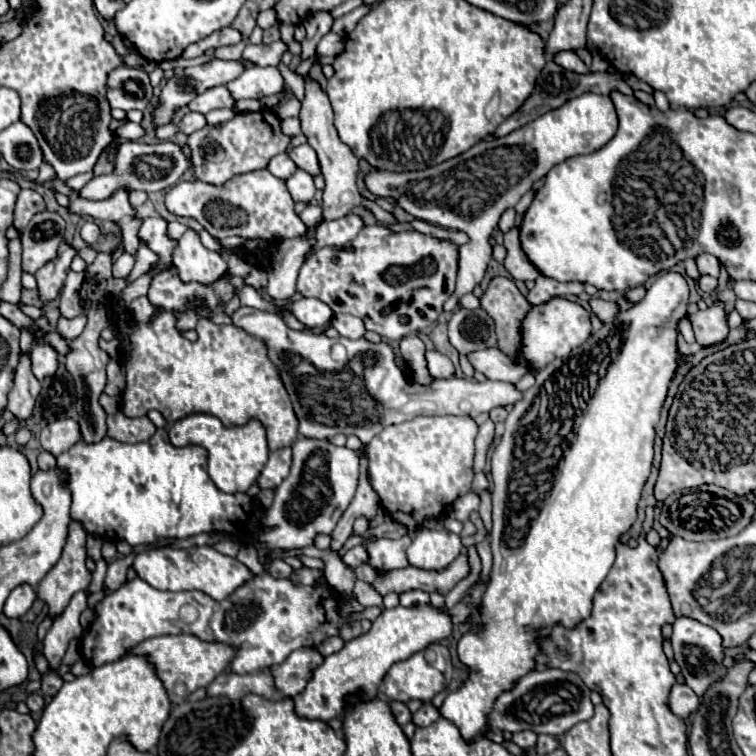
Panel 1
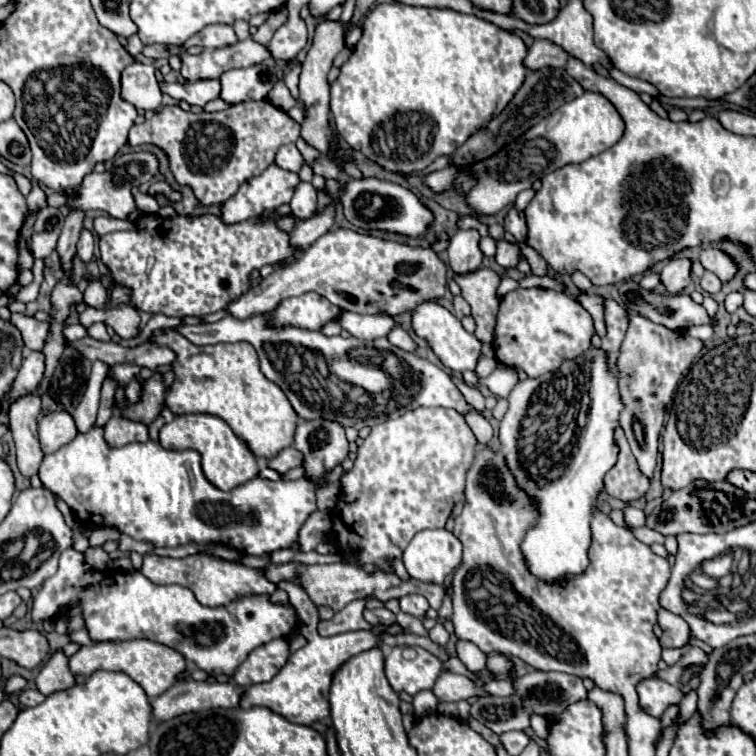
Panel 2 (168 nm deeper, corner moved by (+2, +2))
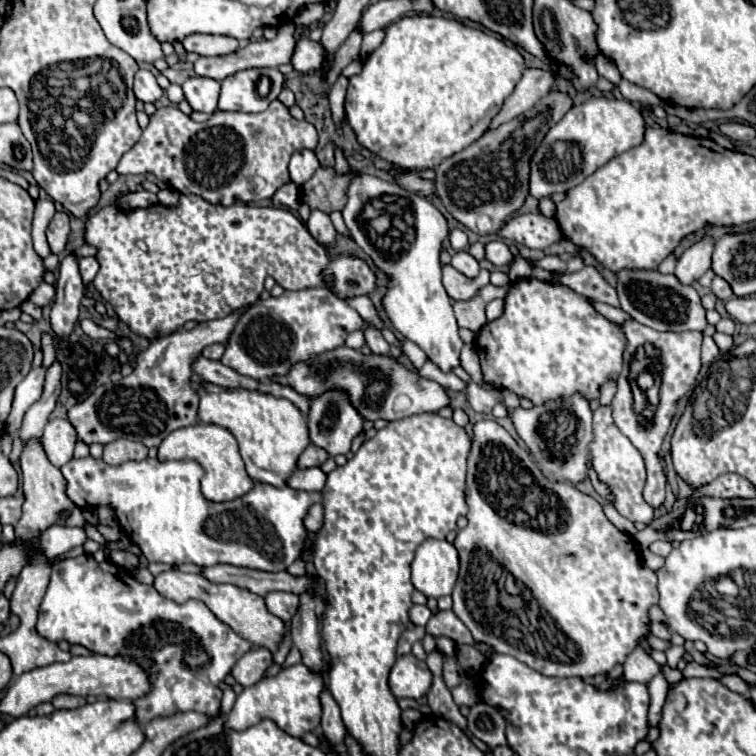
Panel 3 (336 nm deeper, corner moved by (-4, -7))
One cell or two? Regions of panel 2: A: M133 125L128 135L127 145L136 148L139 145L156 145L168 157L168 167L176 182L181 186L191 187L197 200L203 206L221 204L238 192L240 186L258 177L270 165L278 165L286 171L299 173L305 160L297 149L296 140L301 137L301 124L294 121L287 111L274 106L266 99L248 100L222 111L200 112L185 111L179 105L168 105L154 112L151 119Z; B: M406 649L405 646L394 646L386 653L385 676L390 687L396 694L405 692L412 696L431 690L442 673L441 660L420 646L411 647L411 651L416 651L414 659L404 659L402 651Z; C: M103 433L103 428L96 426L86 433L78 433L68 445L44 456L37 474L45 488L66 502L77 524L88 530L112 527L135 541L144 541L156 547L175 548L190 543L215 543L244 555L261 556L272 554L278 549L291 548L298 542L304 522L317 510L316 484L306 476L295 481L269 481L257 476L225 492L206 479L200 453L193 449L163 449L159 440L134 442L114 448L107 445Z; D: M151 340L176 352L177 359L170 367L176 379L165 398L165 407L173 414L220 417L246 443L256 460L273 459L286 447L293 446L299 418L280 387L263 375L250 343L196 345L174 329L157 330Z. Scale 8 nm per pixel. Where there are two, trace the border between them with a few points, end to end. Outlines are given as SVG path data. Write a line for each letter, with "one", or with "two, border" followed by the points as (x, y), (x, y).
A: two, border (295, 142), (285, 143), (275, 153), (275, 163)
B: one
C: one
D: one

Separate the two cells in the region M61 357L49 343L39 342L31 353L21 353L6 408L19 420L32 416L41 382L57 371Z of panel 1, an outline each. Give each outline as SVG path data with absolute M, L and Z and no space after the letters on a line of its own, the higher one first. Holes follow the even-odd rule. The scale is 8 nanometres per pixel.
M39 342L34 345L31 352L31 371L35 378L43 381L46 377L51 377L57 371L61 357L49 343Z
M20 352L6 408L19 420L29 419L40 390L41 381L31 371L31 353Z

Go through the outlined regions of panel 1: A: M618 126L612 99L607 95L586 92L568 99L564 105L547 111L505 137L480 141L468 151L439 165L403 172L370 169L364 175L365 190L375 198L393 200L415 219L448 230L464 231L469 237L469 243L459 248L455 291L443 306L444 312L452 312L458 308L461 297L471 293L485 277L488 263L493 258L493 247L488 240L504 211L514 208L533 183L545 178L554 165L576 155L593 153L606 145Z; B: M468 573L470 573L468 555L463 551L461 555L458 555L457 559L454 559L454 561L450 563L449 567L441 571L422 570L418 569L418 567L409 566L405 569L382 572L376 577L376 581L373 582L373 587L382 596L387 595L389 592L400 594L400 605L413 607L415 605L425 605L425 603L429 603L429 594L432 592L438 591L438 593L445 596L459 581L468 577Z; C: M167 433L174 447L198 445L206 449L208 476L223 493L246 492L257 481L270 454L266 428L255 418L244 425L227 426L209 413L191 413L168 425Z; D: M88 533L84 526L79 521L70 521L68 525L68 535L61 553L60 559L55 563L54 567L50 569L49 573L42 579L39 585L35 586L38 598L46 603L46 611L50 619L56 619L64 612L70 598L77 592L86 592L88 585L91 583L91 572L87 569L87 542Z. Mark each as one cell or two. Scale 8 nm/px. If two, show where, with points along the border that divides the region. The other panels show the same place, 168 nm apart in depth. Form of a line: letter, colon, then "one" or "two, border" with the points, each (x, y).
A: one
B: two, border (400, 594), (405, 590), (414, 588), (424, 590), (428, 594)
C: one
D: one

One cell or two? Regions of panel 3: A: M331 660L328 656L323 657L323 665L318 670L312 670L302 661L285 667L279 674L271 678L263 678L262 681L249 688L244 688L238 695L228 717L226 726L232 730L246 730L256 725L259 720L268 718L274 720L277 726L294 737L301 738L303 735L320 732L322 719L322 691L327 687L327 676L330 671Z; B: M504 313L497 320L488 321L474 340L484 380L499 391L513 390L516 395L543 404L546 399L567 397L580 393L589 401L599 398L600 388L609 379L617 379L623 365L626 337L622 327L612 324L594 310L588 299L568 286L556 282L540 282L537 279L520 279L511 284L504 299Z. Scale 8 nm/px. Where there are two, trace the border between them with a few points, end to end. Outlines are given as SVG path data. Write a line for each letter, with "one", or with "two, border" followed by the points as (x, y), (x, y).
A: one
B: one

